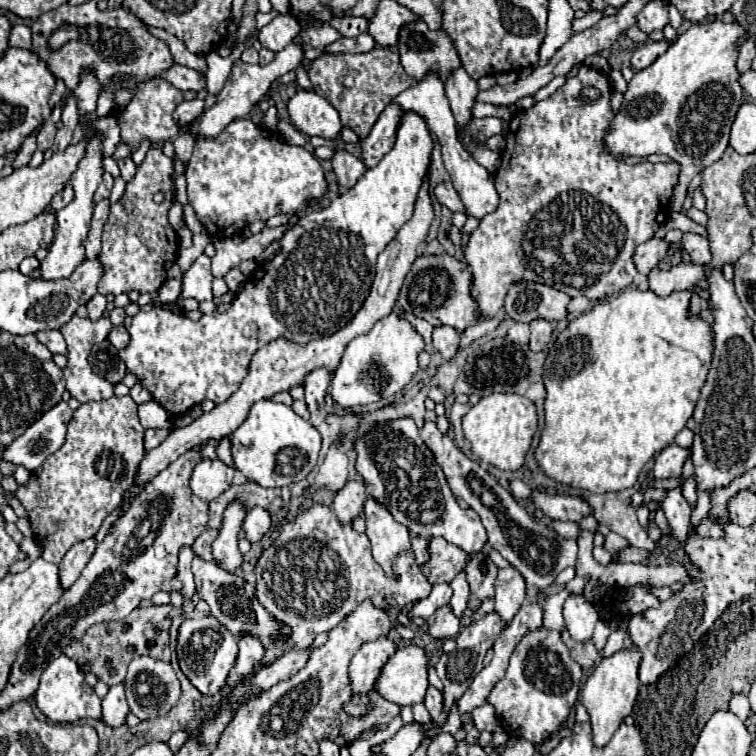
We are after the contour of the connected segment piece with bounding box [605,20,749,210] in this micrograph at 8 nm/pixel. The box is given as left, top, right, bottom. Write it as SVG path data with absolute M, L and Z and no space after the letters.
M703 22L687 28L665 54L629 82L621 110L605 136L613 156L665 154L681 164L681 190L673 190L671 206L681 210L691 178L721 158L729 146L733 118L743 104L737 82L737 44L749 32L737 22Z

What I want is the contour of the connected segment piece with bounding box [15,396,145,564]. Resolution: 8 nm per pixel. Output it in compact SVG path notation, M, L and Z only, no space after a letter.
M131 396L87 402L75 410L65 444L31 474L27 486L19 486L15 492L29 514L33 534L47 562L59 564L71 546L93 538L103 520L121 504L145 456L143 432L137 402Z

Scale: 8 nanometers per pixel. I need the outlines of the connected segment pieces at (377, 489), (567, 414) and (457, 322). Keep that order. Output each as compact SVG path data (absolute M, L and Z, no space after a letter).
M397 418L375 426L371 432L359 436L353 444L357 452L355 470L369 486L369 496L381 502L393 518L407 526L413 534L435 538L443 536L447 542L459 546L467 554L477 554L487 544L487 532L475 510L463 510L437 466L433 452L419 438L419 428L413 418Z
M625 288L623 292L619 292L617 296L611 296L603 302L599 302L597 306L593 306L589 312L581 314L579 318L575 318L555 340L555 348L549 350L547 360L545 360L545 374L543 374L543 384L547 390L547 398L545 398L545 428L541 432L539 444L535 448L535 460L539 464L539 470L563 484L563 486L571 486L571 488L579 488L579 490L589 490L593 494L603 494L603 492L619 492L625 488L633 488L643 466L657 454L661 452L665 446L669 446L675 436L687 426L687 420L693 416L693 408L699 400L699 392L705 384L707 378L707 370L711 366L711 356L713 356L713 332L711 326L697 318L693 320L689 316L689 300L691 296L699 292L699 290L685 290L685 292L673 292L667 298L661 298L657 294L653 294L651 290L637 290L637 288Z
M423 254L415 260L411 272L403 282L397 306L399 308L409 306L415 316L425 318L433 326L447 324L447 326L453 326L455 330L465 330L467 326L477 324L475 320L477 306L475 306L475 300L469 296L469 288L471 288L471 272L469 272L469 266L465 266L465 262L449 254L441 254L441 256Z

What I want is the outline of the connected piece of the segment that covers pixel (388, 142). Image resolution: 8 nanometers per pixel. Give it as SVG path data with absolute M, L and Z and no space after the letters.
M391 102L381 112L381 116L375 122L375 126L371 128L369 136L361 142L363 160L365 160L367 168L377 166L377 162L393 148L393 138L397 136L397 122L401 122L401 114L405 114L405 110L401 106L397 106L395 102Z

